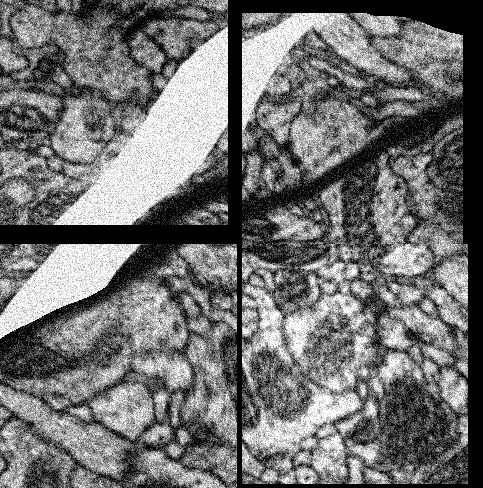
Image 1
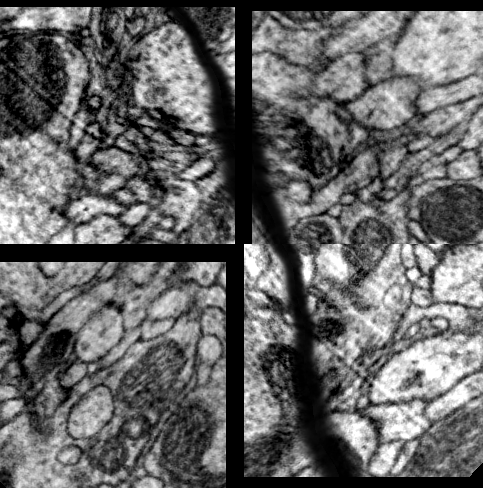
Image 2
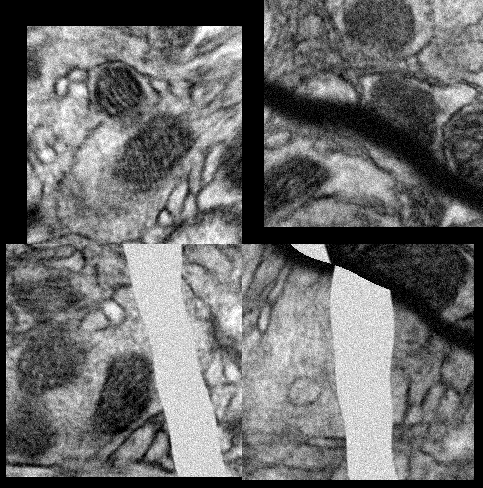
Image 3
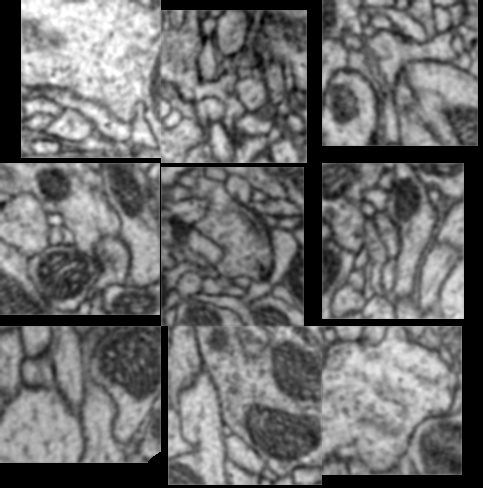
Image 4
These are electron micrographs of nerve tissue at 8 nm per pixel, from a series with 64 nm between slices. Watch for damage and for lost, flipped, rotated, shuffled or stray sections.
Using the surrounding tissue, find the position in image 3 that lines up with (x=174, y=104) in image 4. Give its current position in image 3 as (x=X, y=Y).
(x=93, y=304)

